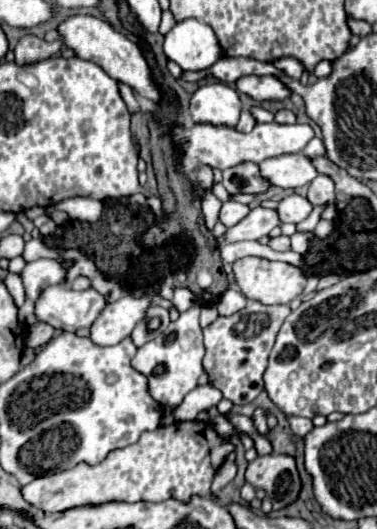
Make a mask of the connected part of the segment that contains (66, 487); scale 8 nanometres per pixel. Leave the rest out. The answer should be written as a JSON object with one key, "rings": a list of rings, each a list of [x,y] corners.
{"rings":[[[173,423],[151,433],[145,431],[137,443],[111,451],[107,459],[97,465],[79,463],[69,471],[37,477],[21,487],[21,495],[27,503],[39,507],[45,513],[57,513],[85,503],[105,501],[187,501],[191,495],[209,495],[213,475],[231,451],[233,445],[223,441],[211,423]]]}

